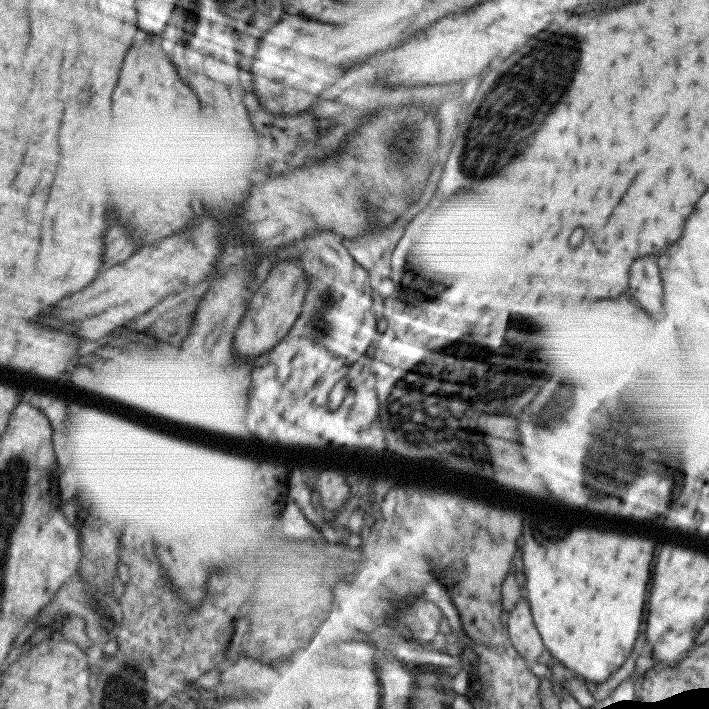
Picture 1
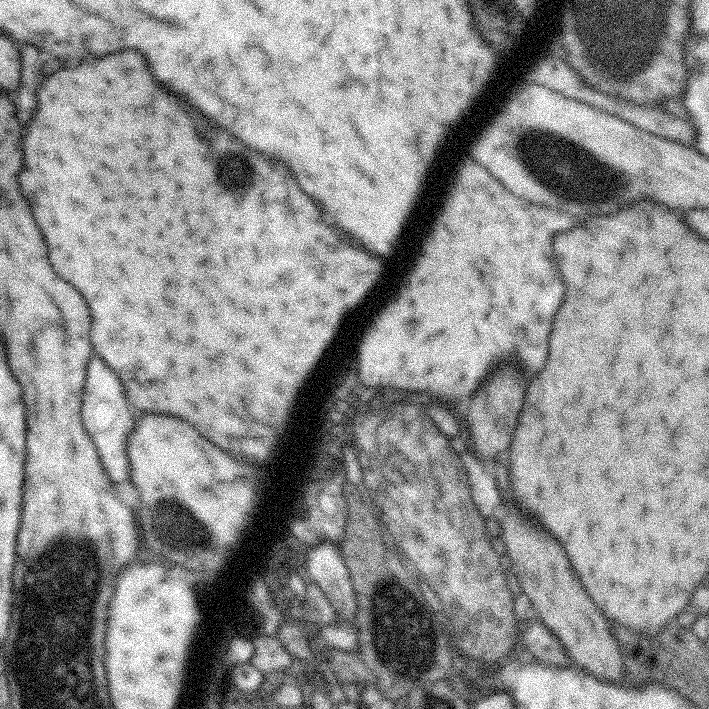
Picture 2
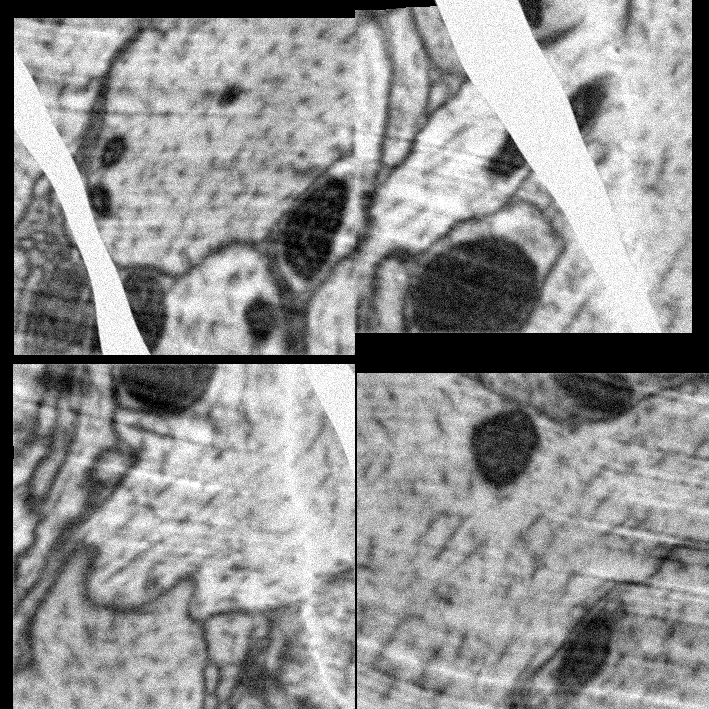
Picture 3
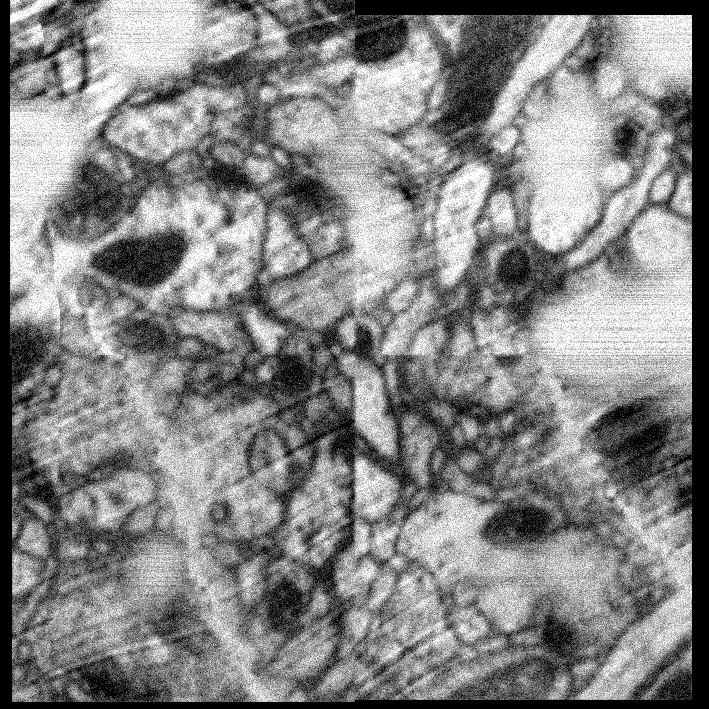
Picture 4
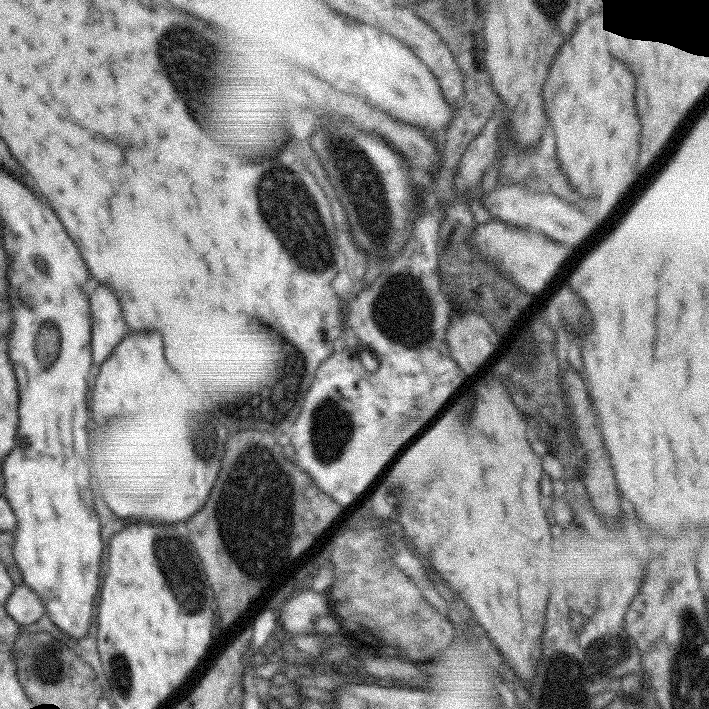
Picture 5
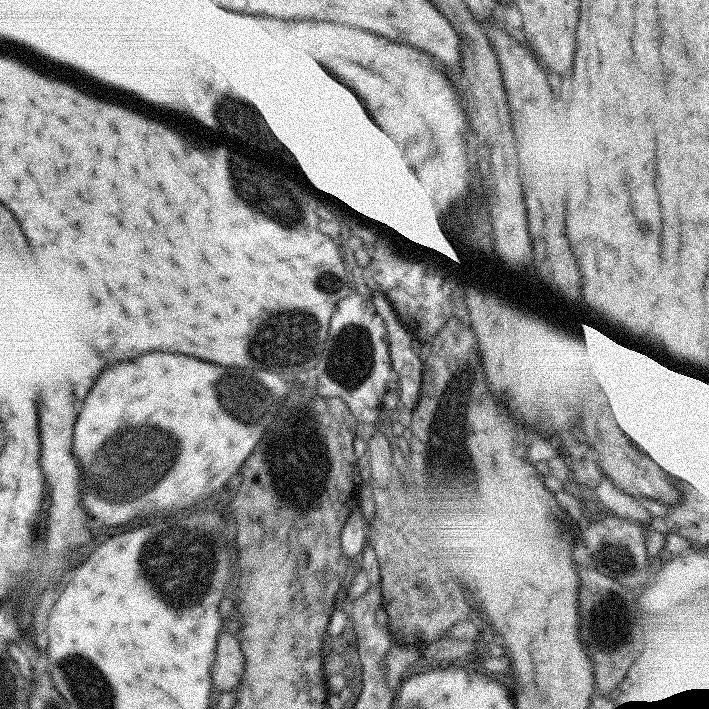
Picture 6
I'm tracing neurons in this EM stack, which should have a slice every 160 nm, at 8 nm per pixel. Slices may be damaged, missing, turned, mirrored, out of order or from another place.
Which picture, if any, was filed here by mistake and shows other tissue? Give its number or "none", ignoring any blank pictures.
4

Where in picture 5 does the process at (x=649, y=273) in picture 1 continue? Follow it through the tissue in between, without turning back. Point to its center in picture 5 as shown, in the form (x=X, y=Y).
(x=108, y=325)

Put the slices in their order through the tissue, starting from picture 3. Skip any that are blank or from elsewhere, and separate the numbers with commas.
3, 2, 6, 5, 1

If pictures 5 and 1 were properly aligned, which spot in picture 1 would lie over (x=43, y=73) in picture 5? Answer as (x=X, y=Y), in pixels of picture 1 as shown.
(x=680, y=81)

